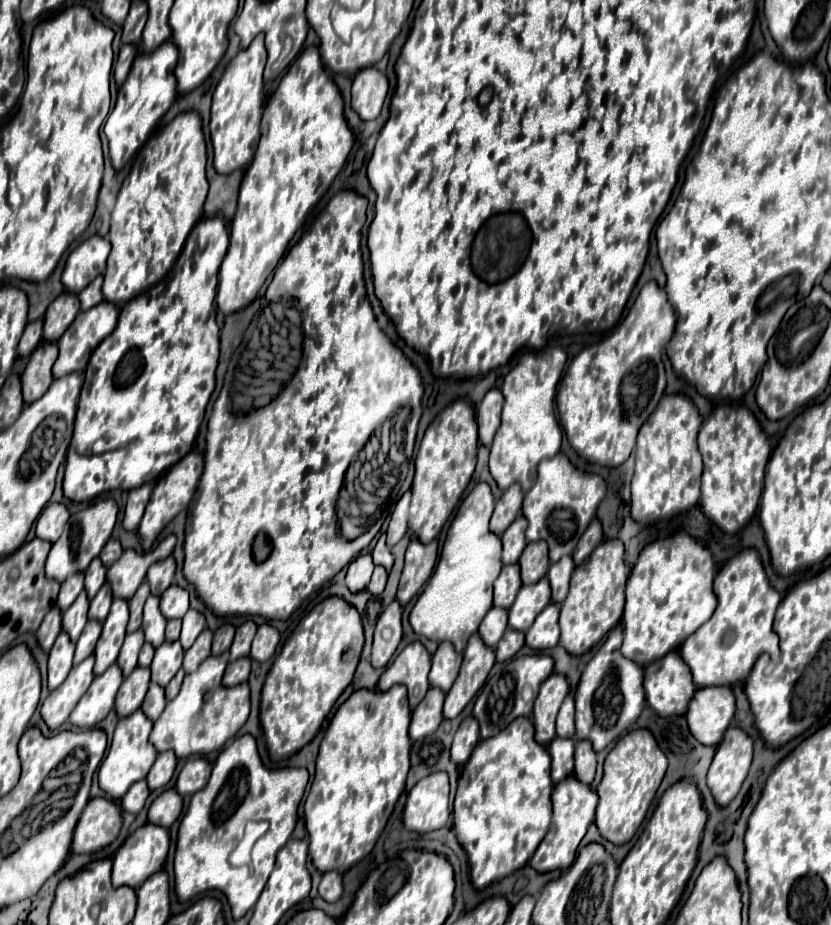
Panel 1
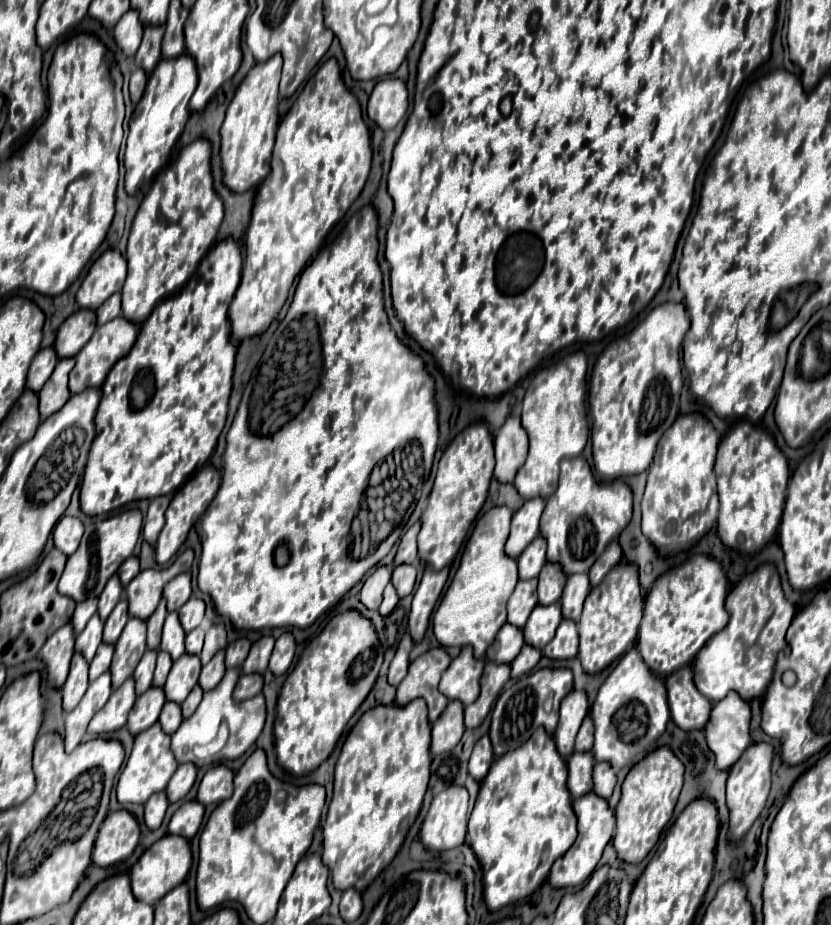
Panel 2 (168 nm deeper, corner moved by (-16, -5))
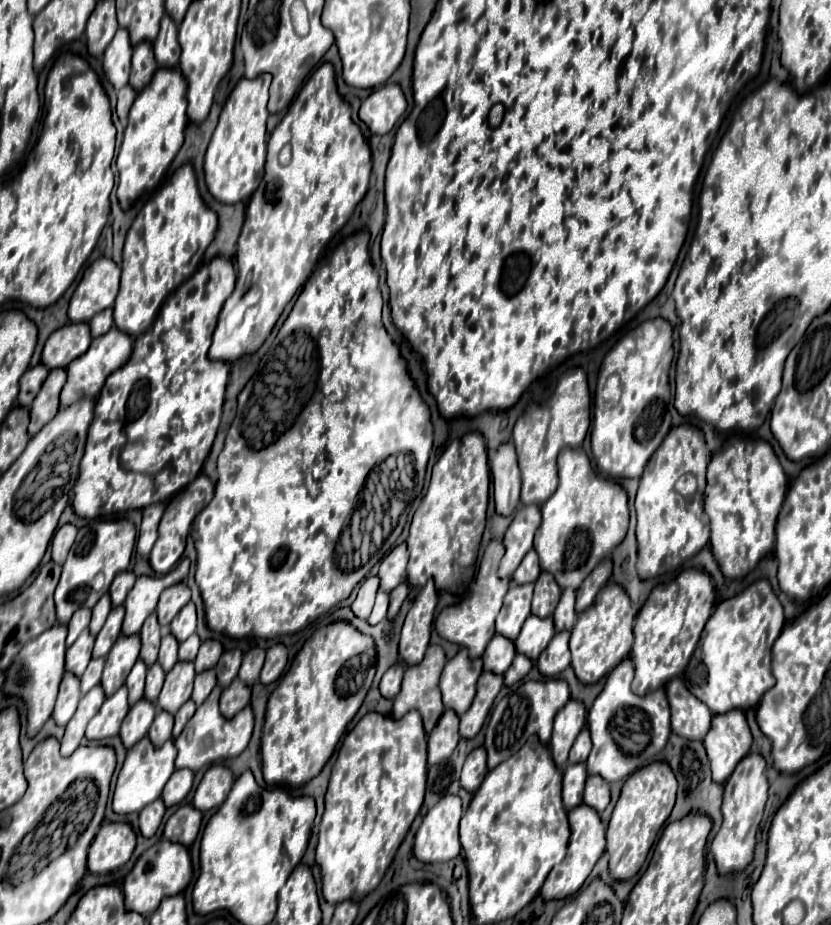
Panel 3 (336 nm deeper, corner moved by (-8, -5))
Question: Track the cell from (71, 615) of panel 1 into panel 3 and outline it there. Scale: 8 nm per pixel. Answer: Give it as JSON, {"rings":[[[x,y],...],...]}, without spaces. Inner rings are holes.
{"rings":[[[84,629],[84,633],[80,633],[80,637],[74,641],[74,645],[68,647],[66,669],[72,671],[76,677],[82,677],[82,673],[92,657],[92,645],[94,645],[94,637],[88,629]]]}

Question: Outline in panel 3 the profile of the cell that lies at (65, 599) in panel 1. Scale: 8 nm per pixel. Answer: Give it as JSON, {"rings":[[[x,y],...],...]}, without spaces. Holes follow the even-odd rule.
{"rings":[[[78,609],[70,623],[68,623],[68,639],[66,639],[66,645],[72,645],[76,641],[76,637],[80,635],[80,631],[84,631],[90,623],[90,609]]]}

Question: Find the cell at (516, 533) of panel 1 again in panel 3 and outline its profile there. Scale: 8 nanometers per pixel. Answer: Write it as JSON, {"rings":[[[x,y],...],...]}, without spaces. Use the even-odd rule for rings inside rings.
{"rings":[[[530,549],[530,551],[524,555],[524,559],[522,559],[522,563],[518,565],[518,569],[514,571],[512,581],[518,583],[518,585],[522,585],[522,583],[534,583],[534,581],[538,579],[540,571],[542,571],[542,569],[540,569],[540,559],[538,559],[536,551]]]}

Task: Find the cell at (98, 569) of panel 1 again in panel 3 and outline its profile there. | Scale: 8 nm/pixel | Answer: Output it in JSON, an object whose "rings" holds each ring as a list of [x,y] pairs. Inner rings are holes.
{"rings":[[[104,593],[104,595],[100,597],[100,601],[98,601],[98,603],[94,605],[94,609],[92,609],[92,621],[90,621],[90,633],[92,633],[92,635],[98,635],[98,631],[102,629],[106,617],[108,617],[108,613],[110,613],[110,609],[112,609],[110,595]]]}

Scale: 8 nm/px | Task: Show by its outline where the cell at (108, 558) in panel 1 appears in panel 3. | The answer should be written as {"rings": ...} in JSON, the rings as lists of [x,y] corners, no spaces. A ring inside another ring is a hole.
{"rings":[[[124,571],[124,573],[118,573],[110,585],[110,597],[112,597],[112,607],[118,607],[124,603],[128,591],[132,589],[136,581],[136,575],[132,571]]]}

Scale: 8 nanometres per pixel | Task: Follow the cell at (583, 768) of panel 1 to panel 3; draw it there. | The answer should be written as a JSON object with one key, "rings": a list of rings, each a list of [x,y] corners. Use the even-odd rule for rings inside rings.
{"rings":[[[590,775],[584,789],[584,803],[594,807],[598,813],[602,813],[610,803],[608,781],[604,781],[600,775]]]}

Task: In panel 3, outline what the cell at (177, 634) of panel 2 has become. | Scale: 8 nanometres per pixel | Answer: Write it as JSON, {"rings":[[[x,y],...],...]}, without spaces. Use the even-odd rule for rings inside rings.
{"rings":[[[164,631],[164,633],[166,635],[162,637],[158,663],[162,665],[164,671],[170,671],[174,667],[174,663],[178,661],[178,641],[176,641],[176,637],[172,637],[172,633],[168,633],[168,631]]]}

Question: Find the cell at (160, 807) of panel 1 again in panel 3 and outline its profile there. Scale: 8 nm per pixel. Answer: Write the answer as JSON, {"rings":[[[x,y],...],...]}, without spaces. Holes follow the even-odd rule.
{"rings":[[[182,805],[166,821],[164,837],[188,847],[196,839],[198,831],[200,831],[200,823],[202,823],[202,813],[196,811],[192,805]]]}

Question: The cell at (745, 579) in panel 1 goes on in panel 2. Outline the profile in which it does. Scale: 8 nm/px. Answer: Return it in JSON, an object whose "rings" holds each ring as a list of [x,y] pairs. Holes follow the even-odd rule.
{"rings":[[[766,563],[762,567],[758,567],[754,573],[746,575],[728,595],[726,599],[726,611],[730,615],[728,625],[716,633],[710,641],[708,641],[700,653],[697,654],[693,662],[694,683],[698,687],[700,693],[704,693],[712,703],[722,701],[730,691],[736,691],[744,701],[752,701],[754,697],[764,695],[768,683],[772,681],[772,673],[774,673],[774,663],[776,663],[776,655],[782,651],[786,655],[790,653],[790,647],[786,643],[785,636],[796,613],[794,605],[786,601],[782,587],[780,587],[780,577],[774,565]]]}

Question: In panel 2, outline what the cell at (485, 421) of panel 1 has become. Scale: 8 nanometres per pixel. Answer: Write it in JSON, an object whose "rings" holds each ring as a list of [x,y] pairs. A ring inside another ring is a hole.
{"rings":[[[512,415],[494,435],[494,449],[496,449],[496,469],[494,477],[500,483],[514,483],[518,469],[526,461],[528,453],[528,437],[520,425],[520,417]]]}

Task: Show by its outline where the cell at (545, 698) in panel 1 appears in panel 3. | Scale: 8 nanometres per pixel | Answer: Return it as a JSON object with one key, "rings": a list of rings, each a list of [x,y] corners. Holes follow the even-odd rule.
{"rings":[[[570,699],[556,713],[554,731],[552,731],[552,739],[550,739],[550,751],[552,751],[552,759],[558,767],[566,765],[568,751],[570,751],[576,735],[584,727],[584,723],[586,723],[586,707],[576,699]]]}

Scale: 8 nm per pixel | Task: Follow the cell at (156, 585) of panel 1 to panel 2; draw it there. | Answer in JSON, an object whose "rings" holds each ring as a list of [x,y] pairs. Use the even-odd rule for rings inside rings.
{"rings":[[[182,573],[180,577],[174,577],[166,587],[164,587],[164,599],[168,603],[168,611],[178,611],[192,595],[190,587],[190,575]]]}

